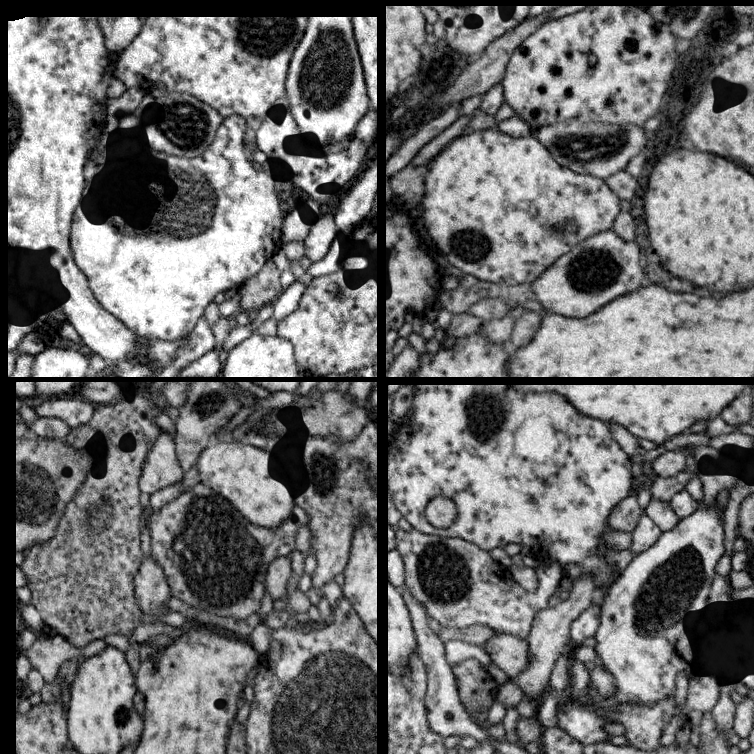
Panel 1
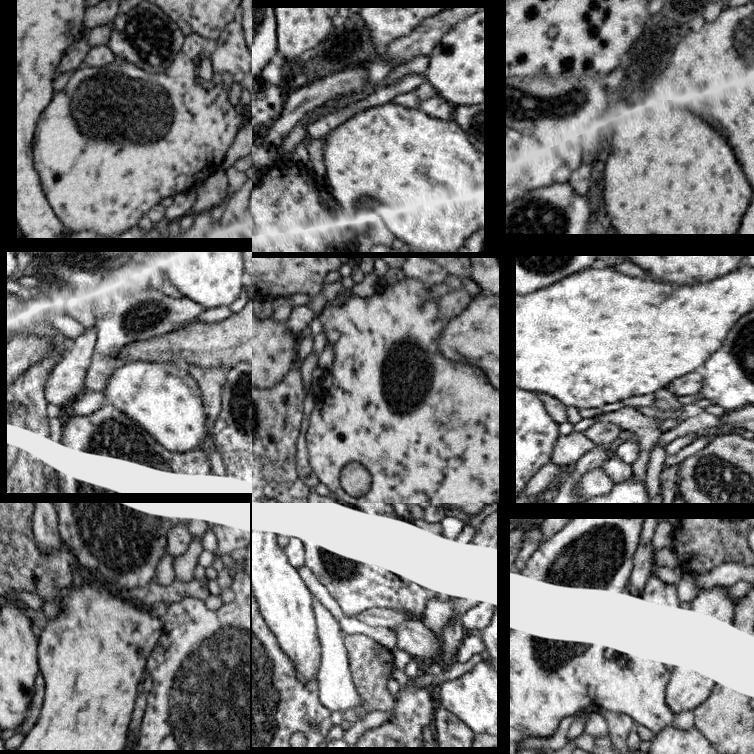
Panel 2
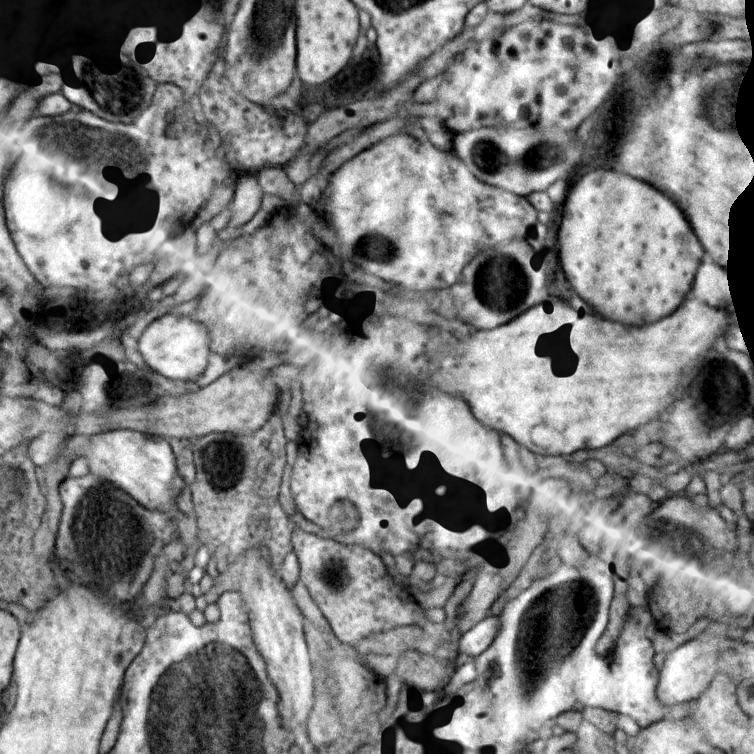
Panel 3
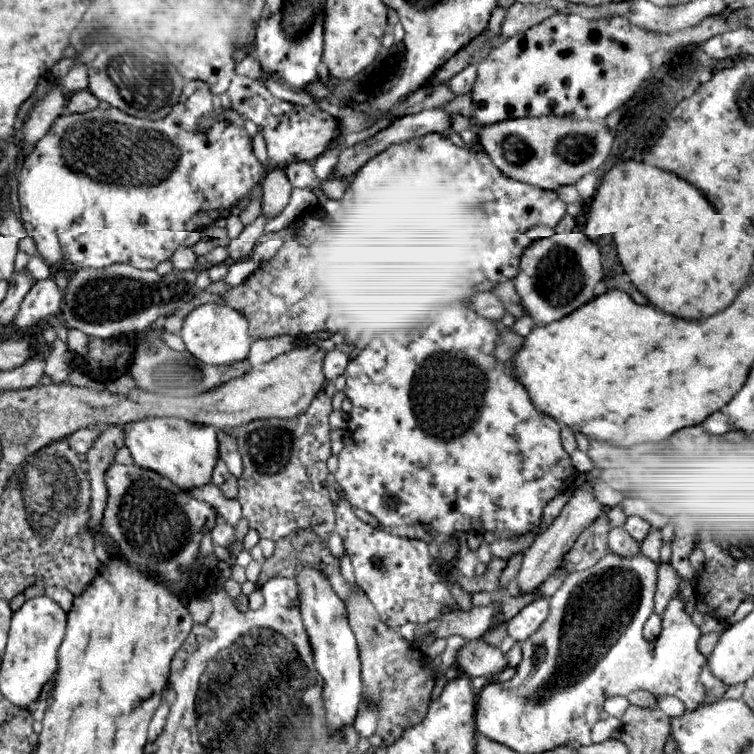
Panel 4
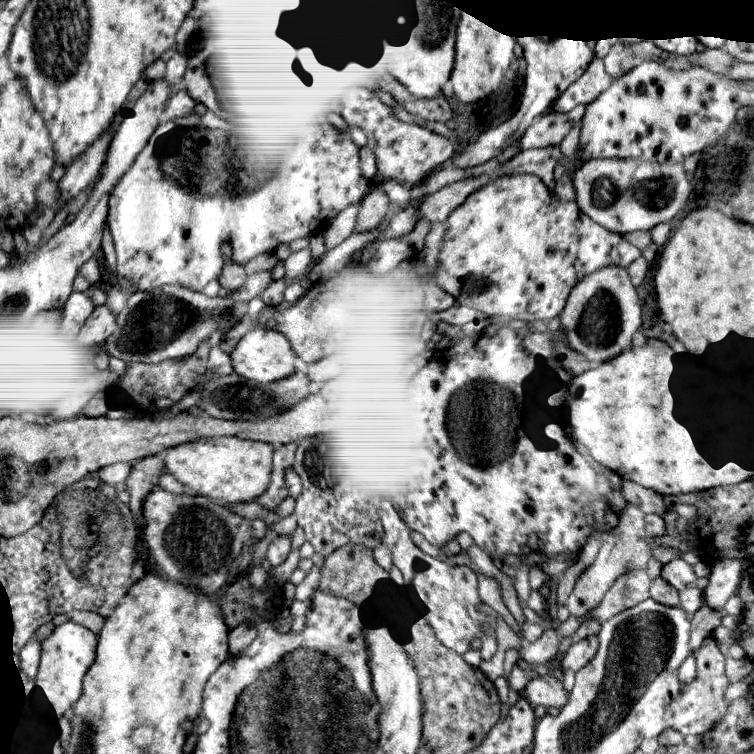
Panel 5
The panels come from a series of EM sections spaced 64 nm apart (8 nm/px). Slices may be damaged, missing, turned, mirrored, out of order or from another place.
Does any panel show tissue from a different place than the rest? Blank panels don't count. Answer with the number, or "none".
none

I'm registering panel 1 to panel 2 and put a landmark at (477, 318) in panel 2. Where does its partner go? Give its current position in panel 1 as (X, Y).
(557, 343)

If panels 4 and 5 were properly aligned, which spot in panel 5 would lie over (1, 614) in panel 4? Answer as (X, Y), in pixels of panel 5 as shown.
(31, 638)

